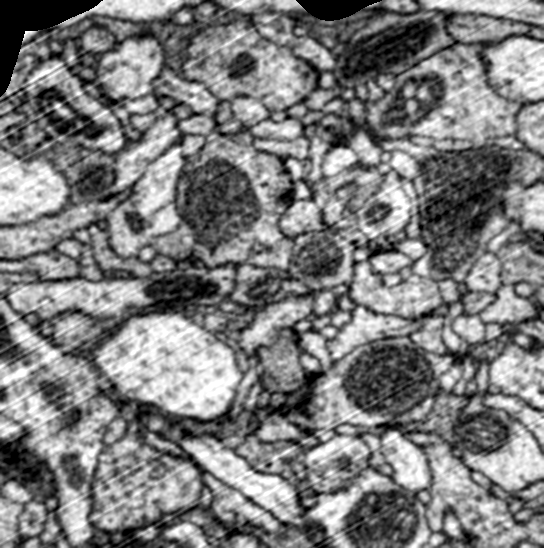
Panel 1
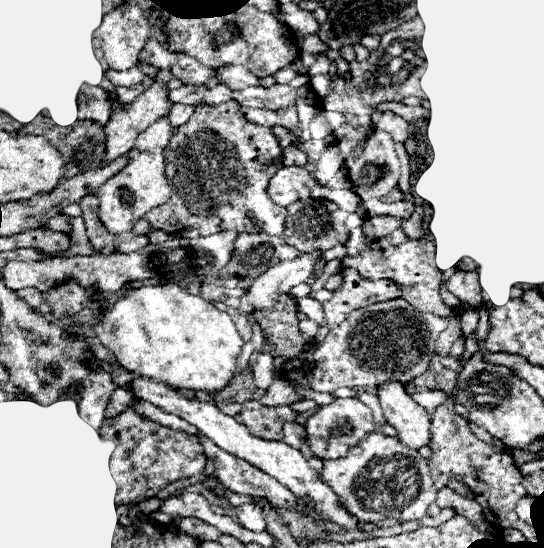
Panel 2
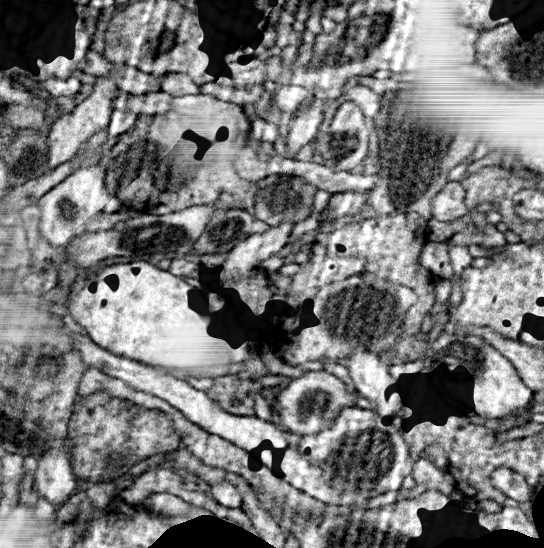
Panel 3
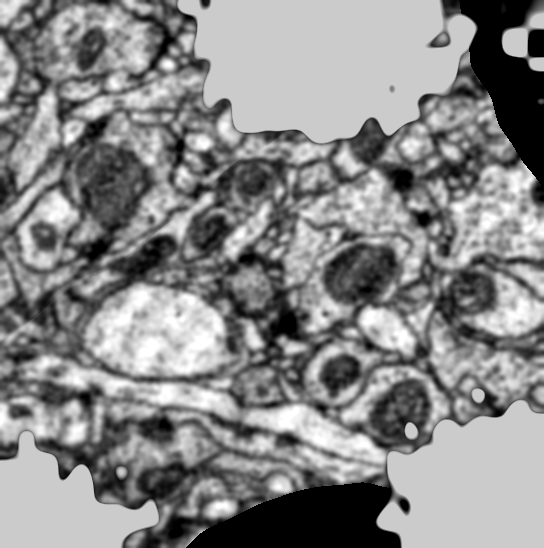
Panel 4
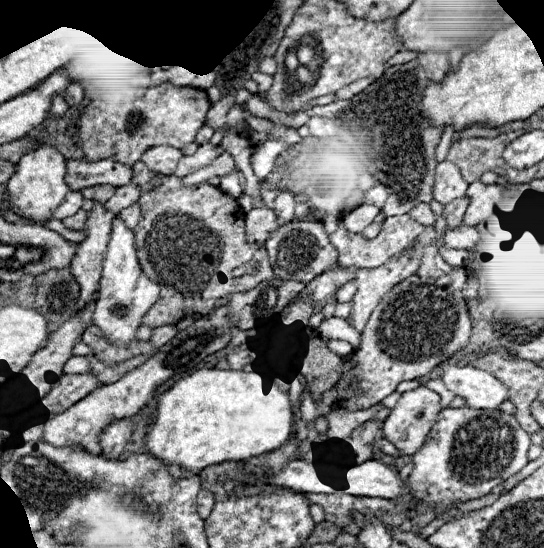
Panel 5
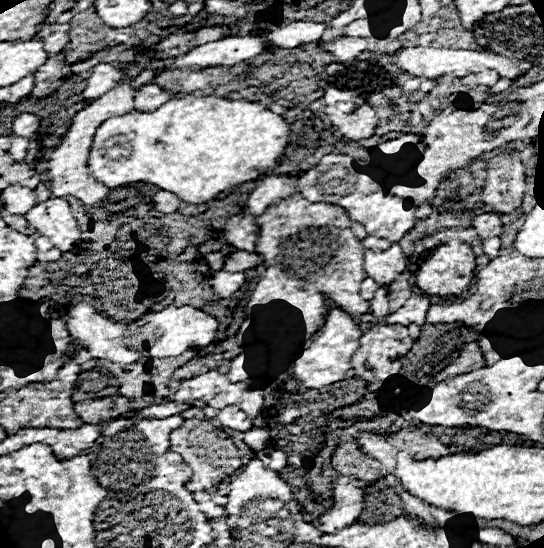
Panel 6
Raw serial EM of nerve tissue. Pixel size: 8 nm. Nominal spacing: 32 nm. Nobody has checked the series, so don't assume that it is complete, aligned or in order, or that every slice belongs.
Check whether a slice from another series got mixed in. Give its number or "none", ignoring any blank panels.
6

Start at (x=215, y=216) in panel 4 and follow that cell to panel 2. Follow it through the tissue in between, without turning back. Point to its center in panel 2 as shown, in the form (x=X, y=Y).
(x=253, y=254)

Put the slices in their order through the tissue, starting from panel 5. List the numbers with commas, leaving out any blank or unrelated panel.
5, 1, 2, 3, 4

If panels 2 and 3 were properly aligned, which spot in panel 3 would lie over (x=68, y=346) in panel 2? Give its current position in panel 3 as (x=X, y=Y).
(x=40, y=324)

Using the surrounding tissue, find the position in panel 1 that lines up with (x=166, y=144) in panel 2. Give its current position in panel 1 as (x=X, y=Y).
(x=176, y=173)

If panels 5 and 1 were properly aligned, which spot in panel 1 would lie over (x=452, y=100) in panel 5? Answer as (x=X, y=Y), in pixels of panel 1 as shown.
(x=529, y=204)

